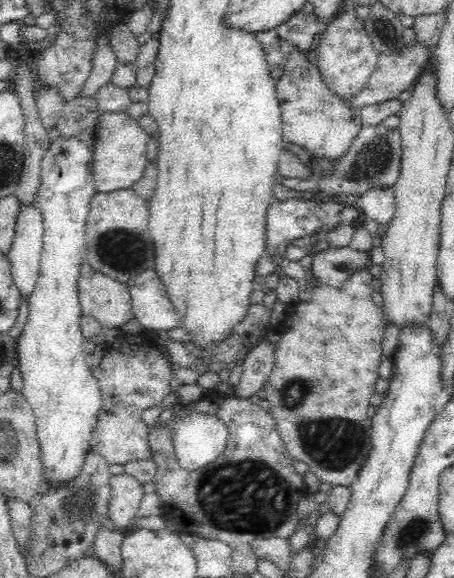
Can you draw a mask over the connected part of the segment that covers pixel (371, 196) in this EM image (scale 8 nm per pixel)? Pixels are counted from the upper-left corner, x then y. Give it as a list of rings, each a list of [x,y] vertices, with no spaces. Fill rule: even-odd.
[[[369,187],[361,196],[359,201],[360,210],[364,216],[370,216],[379,225],[384,225],[391,220],[396,211],[395,191],[391,187]]]

